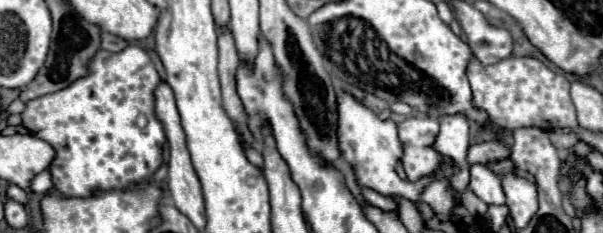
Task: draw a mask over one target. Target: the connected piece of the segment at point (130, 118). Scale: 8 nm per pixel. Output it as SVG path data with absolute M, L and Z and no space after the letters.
M136 44L118 54L100 50L88 68L88 76L66 90L30 100L22 112L22 124L56 150L50 174L54 188L64 196L124 188L150 178L162 164L166 136L154 112L154 92L160 76L152 68L150 54Z

